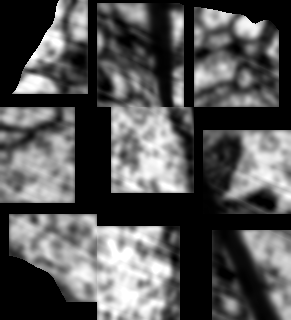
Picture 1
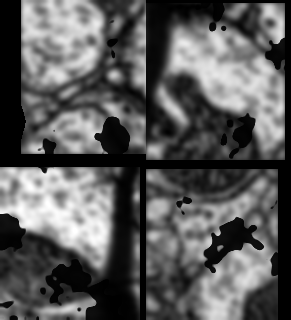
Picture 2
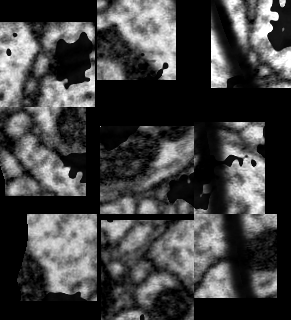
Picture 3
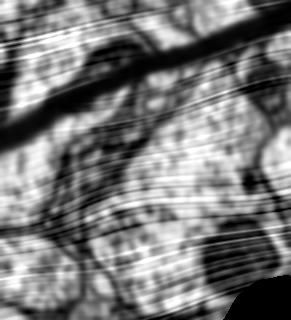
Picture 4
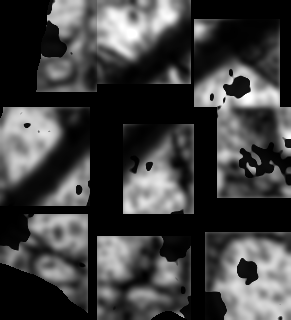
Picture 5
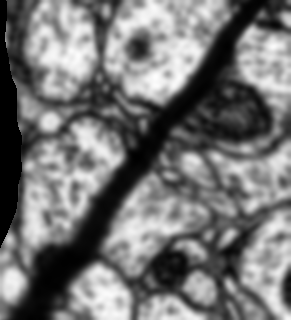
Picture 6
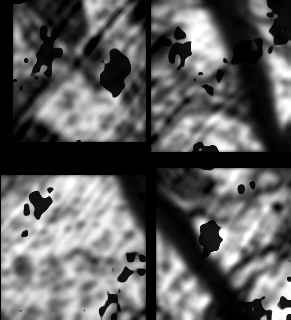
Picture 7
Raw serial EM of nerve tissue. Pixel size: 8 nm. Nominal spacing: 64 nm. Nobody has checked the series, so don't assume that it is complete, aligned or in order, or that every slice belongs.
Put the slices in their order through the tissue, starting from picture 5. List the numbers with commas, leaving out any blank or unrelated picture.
5, 2, 4, 6, 3, 1, 7

